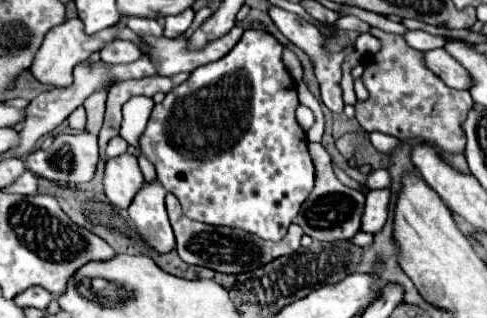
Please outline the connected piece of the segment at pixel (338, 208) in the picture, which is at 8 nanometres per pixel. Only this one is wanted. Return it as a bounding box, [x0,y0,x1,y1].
[296,144,364,242]

